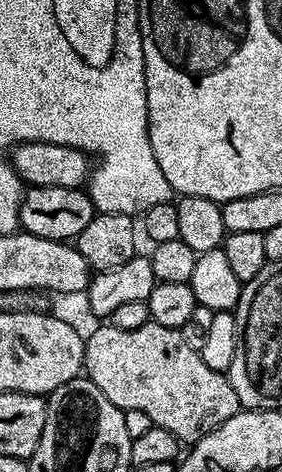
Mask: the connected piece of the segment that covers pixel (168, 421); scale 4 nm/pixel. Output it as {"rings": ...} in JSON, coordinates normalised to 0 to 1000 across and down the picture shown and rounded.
{"rings":[[[521,680],[511,693],[482,693],[482,701],[426,701],[408,689],[362,684],[301,716],[305,769],[301,797],[319,801],[383,845],[426,869],[511,871],[535,900],[560,900],[582,913],[610,913],[610,922],[638,939],[684,939],[738,922],[766,905],[823,888],[851,871],[844,839],[823,820],[812,797],[752,786],[738,769],[723,769],[713,746],[667,727],[652,727],[642,703],[596,693],[567,693],[550,680]]]}

